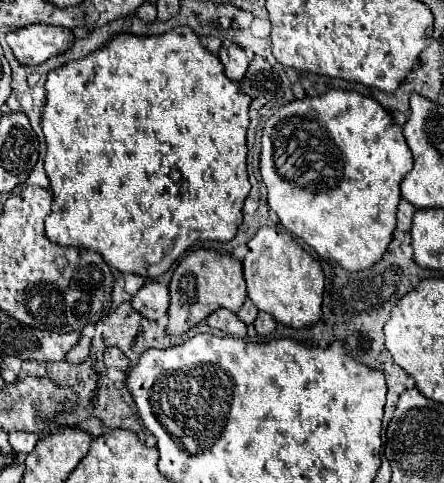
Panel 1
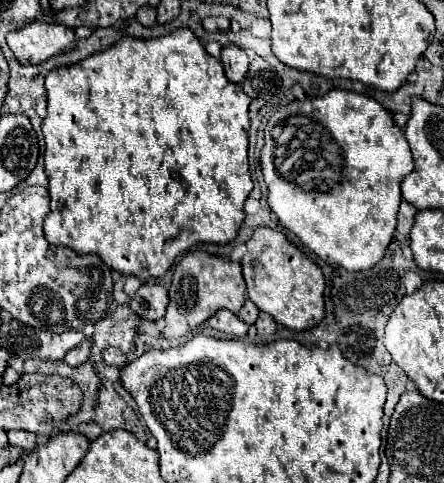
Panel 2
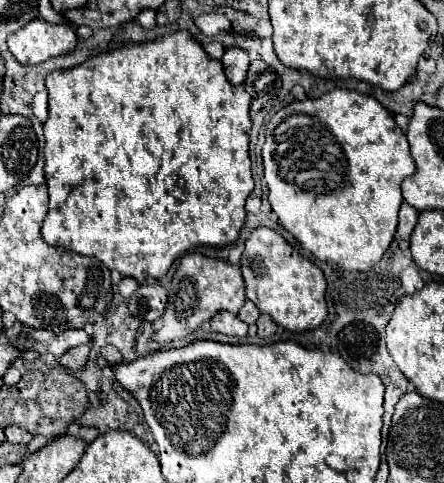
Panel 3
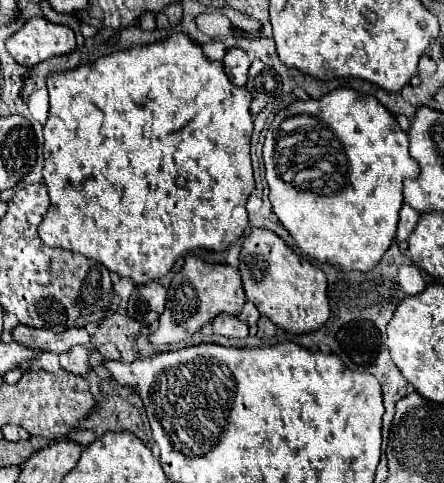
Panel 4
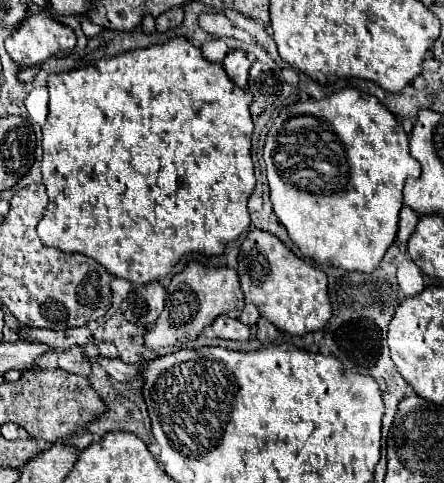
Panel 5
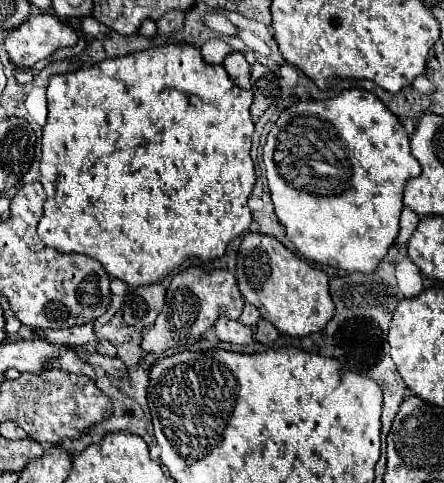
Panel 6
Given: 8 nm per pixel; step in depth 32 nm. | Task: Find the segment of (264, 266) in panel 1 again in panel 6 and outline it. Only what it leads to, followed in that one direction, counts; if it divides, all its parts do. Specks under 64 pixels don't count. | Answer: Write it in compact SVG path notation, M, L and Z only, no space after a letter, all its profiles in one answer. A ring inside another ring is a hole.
M248 232L236 258L236 276L242 298L254 304L264 320L270 320L282 334L308 336L322 330L334 316L328 294L328 276L290 252L280 240L260 232Z

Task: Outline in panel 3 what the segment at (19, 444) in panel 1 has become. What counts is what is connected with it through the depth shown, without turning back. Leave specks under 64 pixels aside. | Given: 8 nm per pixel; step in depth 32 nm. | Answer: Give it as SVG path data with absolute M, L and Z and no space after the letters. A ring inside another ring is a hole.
M14 426L6 428L4 434L6 434L6 440L10 444L24 444L24 446L28 446L32 442L32 438L34 438L34 434L30 434L30 432L22 430L22 428L14 428Z

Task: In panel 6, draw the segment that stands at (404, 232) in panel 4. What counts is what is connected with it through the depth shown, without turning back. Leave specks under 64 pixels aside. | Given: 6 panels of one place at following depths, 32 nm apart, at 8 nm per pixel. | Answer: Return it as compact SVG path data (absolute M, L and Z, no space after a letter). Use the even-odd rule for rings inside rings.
M404 208L404 210L402 210L402 216L400 216L400 232L398 232L398 238L396 238L398 244L406 244L406 242L410 240L412 232L414 232L416 226L418 226L418 220L420 220L418 214L412 212L410 208Z

